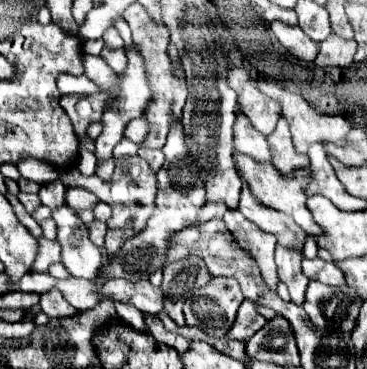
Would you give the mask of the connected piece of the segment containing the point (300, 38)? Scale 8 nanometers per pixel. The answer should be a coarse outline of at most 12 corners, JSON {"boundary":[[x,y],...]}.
{"boundary":[[273,22],[271,30],[291,56],[315,60],[317,44],[299,26]]}

